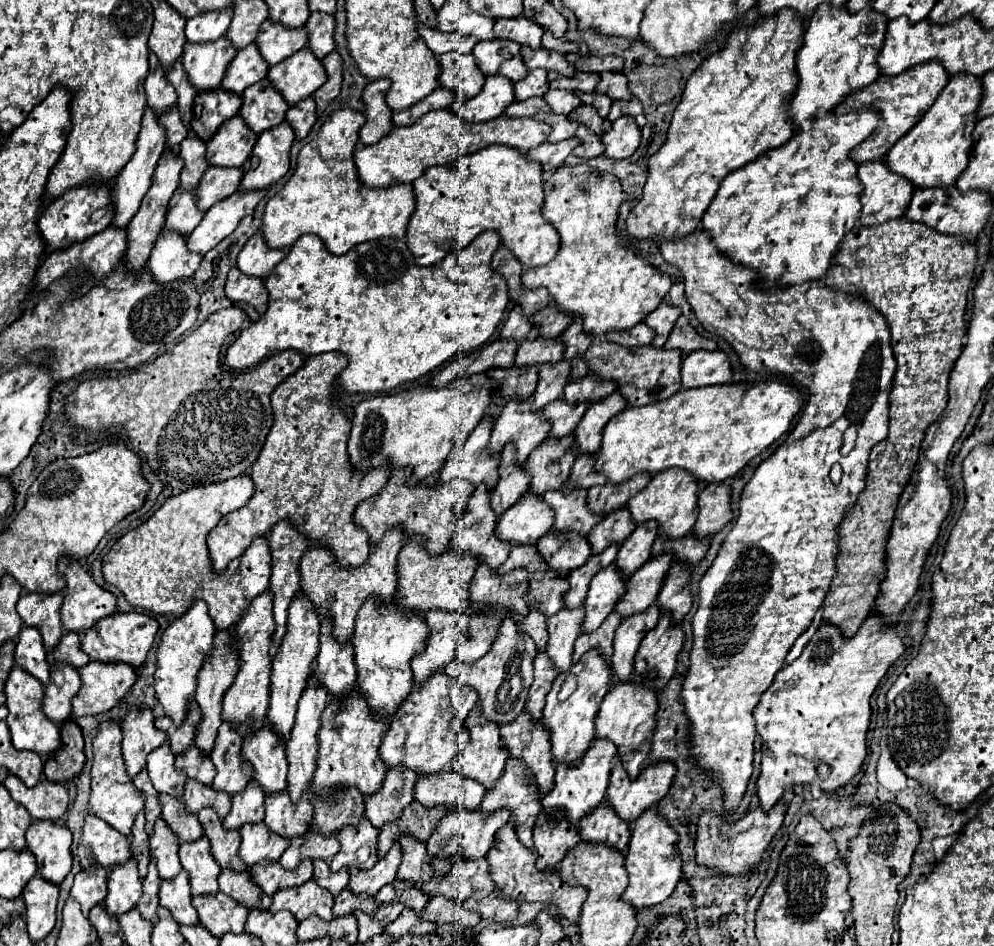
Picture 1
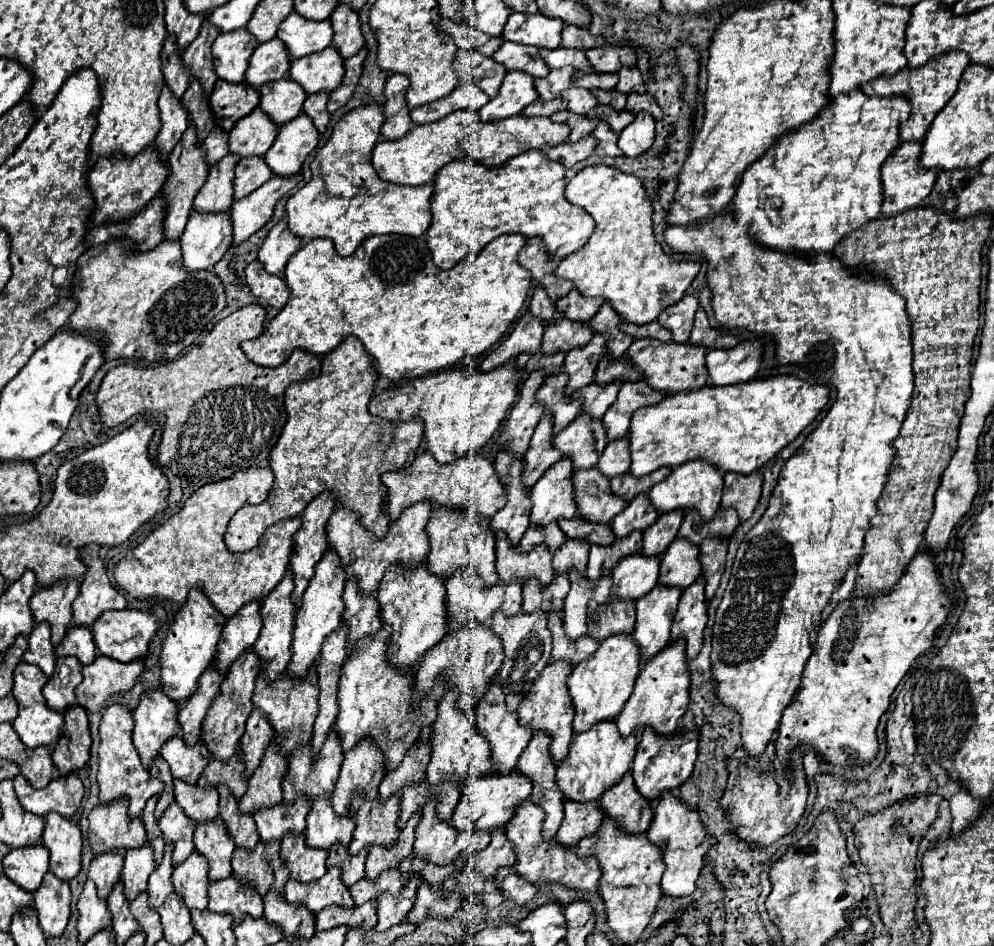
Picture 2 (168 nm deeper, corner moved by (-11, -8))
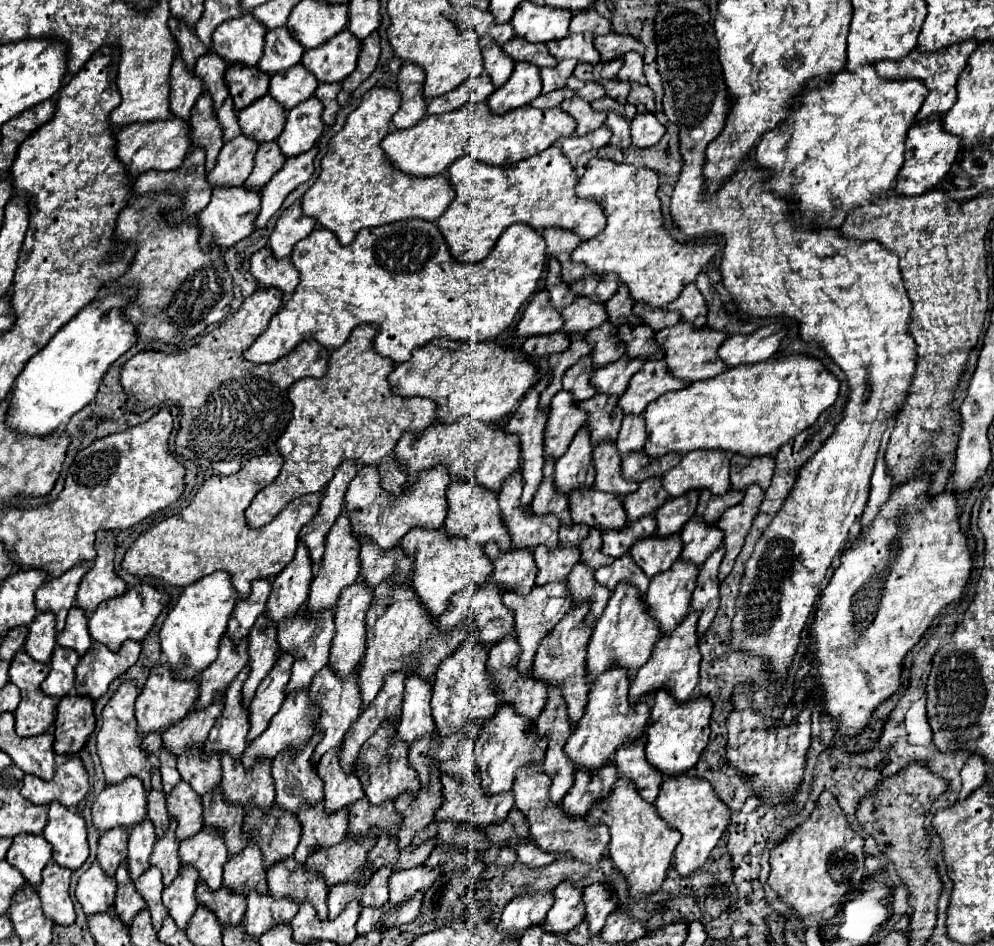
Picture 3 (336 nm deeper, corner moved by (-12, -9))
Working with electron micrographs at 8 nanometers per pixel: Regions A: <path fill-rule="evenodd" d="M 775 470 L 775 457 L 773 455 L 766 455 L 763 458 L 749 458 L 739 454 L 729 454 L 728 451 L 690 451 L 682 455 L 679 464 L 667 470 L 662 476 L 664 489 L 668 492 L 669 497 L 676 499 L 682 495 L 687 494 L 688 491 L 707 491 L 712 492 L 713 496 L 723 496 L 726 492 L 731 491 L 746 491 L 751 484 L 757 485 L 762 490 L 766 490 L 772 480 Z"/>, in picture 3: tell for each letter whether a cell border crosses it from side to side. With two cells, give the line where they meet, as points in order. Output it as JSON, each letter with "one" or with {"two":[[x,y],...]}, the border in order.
{"A":{"two":[[731,454],[728,474],[730,489]]}}

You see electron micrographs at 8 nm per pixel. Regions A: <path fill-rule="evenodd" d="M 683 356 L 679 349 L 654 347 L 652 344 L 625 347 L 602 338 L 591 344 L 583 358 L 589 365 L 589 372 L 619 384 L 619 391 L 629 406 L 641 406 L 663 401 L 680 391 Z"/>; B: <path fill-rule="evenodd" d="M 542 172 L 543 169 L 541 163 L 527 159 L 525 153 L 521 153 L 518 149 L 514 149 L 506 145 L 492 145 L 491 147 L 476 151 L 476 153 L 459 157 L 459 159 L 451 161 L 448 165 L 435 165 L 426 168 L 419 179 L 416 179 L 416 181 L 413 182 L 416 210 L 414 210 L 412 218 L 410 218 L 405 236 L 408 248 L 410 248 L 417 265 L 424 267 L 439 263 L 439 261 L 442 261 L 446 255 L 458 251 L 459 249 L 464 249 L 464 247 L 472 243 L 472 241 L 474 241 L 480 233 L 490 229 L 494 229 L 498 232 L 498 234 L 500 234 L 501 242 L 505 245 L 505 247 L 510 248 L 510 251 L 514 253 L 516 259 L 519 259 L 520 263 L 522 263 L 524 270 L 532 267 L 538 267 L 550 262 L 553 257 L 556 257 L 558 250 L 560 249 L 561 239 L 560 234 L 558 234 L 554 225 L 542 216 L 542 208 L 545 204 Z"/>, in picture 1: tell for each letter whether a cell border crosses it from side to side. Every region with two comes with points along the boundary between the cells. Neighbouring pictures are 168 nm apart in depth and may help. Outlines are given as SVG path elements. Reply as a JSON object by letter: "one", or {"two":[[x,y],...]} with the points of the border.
{"A":"one","B":"one"}

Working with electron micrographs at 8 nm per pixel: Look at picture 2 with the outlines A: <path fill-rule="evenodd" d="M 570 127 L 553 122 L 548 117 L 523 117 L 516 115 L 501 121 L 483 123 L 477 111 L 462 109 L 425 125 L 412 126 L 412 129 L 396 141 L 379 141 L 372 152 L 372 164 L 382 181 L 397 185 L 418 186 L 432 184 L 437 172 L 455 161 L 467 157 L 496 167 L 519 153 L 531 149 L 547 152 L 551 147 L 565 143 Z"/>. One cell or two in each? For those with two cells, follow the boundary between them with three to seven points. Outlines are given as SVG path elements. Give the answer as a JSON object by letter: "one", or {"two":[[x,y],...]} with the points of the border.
{"A":"one"}

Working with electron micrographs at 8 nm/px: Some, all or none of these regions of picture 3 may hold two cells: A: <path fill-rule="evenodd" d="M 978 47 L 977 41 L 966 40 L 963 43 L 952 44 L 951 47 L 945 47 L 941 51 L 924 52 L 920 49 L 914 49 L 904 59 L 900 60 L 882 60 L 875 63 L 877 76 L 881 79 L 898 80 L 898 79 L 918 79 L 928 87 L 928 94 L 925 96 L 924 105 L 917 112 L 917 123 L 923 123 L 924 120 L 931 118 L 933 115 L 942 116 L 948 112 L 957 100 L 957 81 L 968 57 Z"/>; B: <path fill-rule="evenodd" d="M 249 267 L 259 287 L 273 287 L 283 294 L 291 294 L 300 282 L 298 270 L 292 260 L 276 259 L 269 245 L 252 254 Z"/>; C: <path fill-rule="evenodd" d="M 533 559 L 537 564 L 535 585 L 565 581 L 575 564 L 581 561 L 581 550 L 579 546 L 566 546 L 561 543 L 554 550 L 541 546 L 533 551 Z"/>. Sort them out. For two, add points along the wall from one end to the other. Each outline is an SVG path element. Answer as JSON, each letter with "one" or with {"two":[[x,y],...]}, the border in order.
{"A":"one","B":"one","C":"one"}

